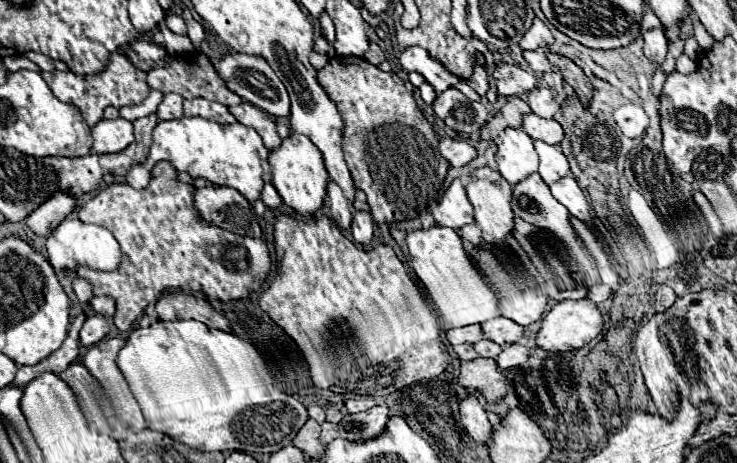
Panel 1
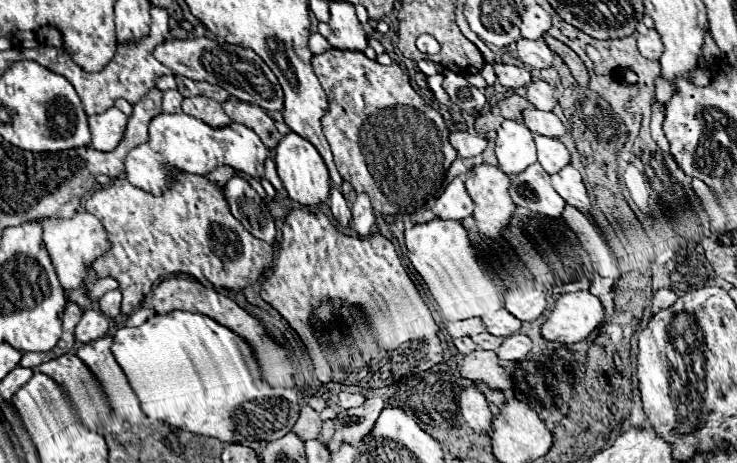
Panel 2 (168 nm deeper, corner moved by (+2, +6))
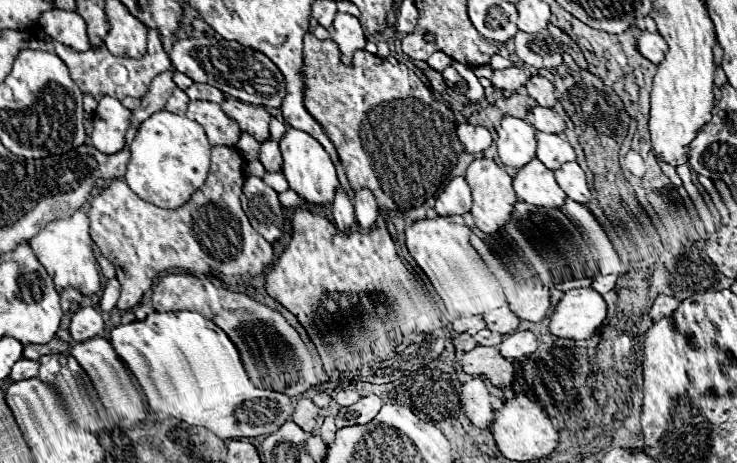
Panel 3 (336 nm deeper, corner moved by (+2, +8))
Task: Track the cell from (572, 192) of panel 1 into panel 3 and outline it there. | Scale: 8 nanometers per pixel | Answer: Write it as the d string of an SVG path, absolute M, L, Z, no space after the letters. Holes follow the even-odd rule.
M573 161L573 163L563 163L557 171L555 171L555 179L559 183L559 187L567 193L567 197L571 197L577 203L589 203L591 201L591 191L585 179L585 171Z

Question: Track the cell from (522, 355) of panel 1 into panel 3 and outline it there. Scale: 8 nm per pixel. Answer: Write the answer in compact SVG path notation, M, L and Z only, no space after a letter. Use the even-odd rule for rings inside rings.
M515 331L507 335L501 345L497 345L497 349L505 359L515 361L519 357L531 355L537 349L537 337L531 331Z

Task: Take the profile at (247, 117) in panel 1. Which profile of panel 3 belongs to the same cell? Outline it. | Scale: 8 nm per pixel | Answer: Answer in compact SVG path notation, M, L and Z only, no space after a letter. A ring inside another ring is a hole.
M225 97L225 101L221 103L221 109L225 111L227 117L231 117L239 123L241 131L249 133L259 143L269 139L269 119L271 119L271 115L263 107L243 103L243 101L233 99L233 97Z

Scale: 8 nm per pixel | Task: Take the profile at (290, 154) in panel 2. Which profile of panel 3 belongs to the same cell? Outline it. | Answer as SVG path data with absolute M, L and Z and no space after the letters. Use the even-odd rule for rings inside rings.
M289 129L279 141L279 147L283 155L283 175L287 177L289 187L309 203L315 203L315 205L331 203L339 187L339 179L335 173L335 165L329 153L321 147L321 143L315 141L311 135L307 135L305 131Z

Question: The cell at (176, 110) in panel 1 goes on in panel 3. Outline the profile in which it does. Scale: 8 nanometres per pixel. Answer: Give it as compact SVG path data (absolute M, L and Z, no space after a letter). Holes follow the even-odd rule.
M175 89L173 95L169 97L165 109L171 111L171 113L177 113L177 115L185 115L185 111L187 111L187 103L189 103L189 97L185 95L185 91Z

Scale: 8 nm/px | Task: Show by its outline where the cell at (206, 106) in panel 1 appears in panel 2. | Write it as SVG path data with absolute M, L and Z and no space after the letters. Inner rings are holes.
M187 97L183 99L183 113L193 115L211 127L225 127L231 123L231 119L225 115L221 103L207 99L207 97Z

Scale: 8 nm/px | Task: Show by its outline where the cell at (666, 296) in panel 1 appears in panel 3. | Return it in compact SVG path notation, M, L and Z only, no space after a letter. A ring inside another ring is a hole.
M659 295L659 297L655 299L651 311L649 311L649 317L651 317L653 321L659 321L659 319L663 319L663 317L673 315L673 311L675 311L677 307L679 307L679 299L667 297L667 295Z

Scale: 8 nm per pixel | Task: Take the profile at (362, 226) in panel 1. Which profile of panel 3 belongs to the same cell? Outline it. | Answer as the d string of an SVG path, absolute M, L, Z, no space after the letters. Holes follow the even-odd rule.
M359 189L355 193L353 205L355 205L355 215L357 215L359 225L365 227L365 229L369 229L375 223L377 215L379 215L379 207L377 207L375 195L369 189Z

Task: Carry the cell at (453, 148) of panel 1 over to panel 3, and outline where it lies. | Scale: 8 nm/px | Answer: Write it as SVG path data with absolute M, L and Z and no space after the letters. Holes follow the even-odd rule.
M463 123L457 127L457 135L459 135L459 141L465 145L465 151L467 153L483 153L489 145L491 145L491 133L481 127L481 125L471 125L471 123Z

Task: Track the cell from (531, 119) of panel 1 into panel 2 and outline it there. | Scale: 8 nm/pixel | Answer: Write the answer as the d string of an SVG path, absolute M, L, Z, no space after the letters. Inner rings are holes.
M525 109L523 121L531 133L539 133L545 137L561 137L565 135L565 125L555 113L539 111L539 109Z

